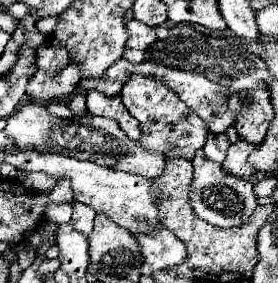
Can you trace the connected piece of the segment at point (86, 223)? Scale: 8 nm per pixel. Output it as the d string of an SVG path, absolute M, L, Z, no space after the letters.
M76 202L74 204L74 214L72 214L70 222L74 224L74 228L78 232L82 232L84 236L88 236L92 232L92 228L94 228L94 216L96 216L96 212L92 208Z

